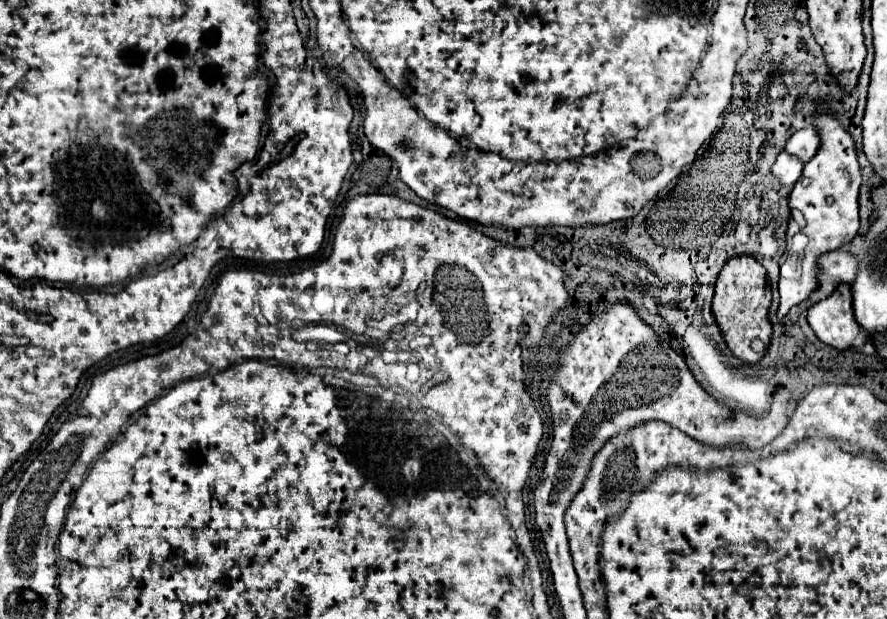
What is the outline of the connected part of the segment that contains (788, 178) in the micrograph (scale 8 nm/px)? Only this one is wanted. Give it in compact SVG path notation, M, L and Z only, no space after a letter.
M783 151L773 165L773 175L783 185L795 185L799 181L801 173L803 173L803 161L795 159L793 155L787 155L787 151Z

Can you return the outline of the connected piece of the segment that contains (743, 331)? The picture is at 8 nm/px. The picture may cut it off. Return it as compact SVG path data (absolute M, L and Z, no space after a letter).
M753 255L731 257L723 265L715 283L713 315L721 327L721 333L729 349L741 361L757 363L767 353L771 341L771 323L767 315L769 305L771 305L771 283L763 265Z

